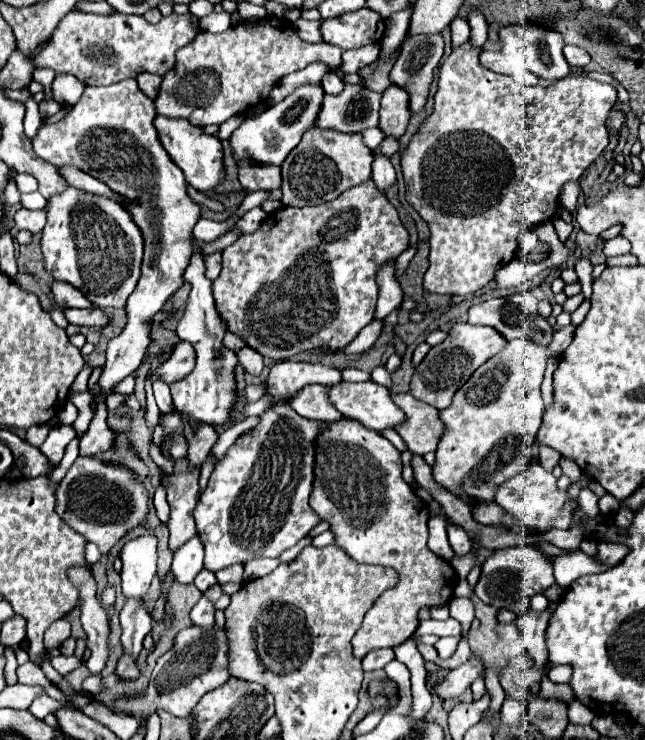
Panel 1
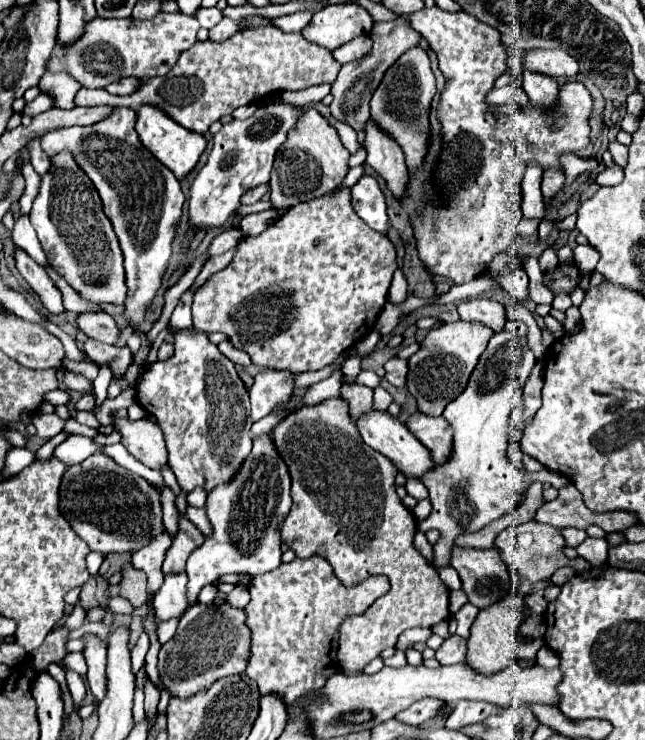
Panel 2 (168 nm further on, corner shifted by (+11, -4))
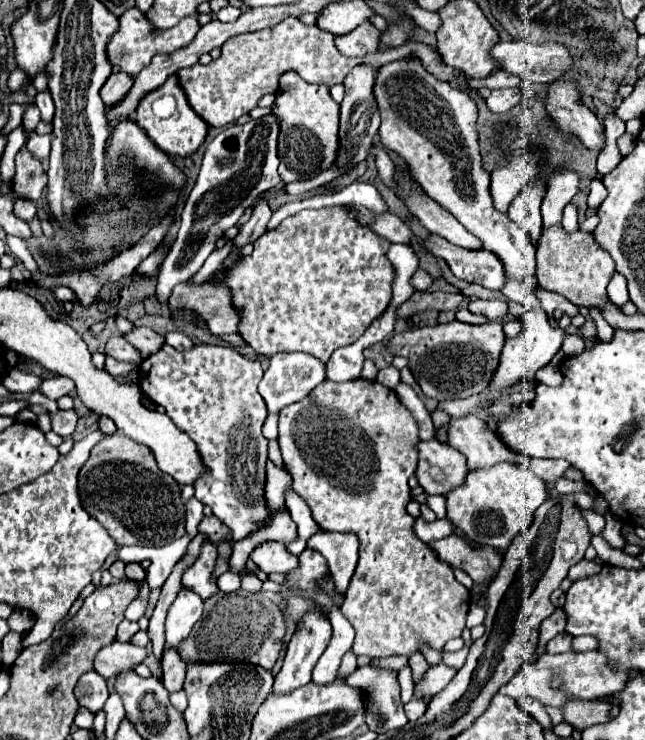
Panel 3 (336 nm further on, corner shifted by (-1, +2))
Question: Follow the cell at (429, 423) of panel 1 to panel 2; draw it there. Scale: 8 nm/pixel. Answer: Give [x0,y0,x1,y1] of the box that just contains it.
[408,412,452,464]

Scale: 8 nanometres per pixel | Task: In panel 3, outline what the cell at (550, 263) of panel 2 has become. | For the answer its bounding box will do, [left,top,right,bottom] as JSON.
[542,172,578,226]

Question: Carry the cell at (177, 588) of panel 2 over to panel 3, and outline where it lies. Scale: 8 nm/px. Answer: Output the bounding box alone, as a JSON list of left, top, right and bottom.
[166,588,202,648]

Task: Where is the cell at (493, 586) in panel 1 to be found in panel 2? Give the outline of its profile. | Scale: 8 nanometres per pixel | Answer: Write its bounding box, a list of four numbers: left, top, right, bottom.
[450,548,514,608]

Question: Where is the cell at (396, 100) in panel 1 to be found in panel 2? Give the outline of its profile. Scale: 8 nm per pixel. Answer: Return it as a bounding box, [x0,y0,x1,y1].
[366,122,408,200]

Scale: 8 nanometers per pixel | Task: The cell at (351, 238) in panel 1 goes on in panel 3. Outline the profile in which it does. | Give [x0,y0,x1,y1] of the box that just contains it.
[222,206,396,362]

